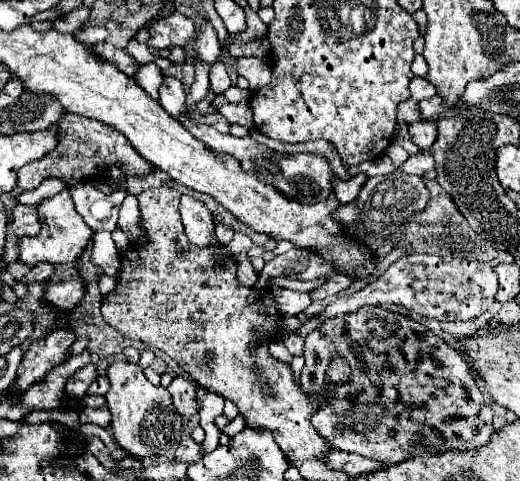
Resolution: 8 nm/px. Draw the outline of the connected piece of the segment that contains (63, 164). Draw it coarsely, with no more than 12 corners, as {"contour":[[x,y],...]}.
{"contour":[[66,113],[56,149],[18,171],[20,189],[152,171],[116,129]]}

